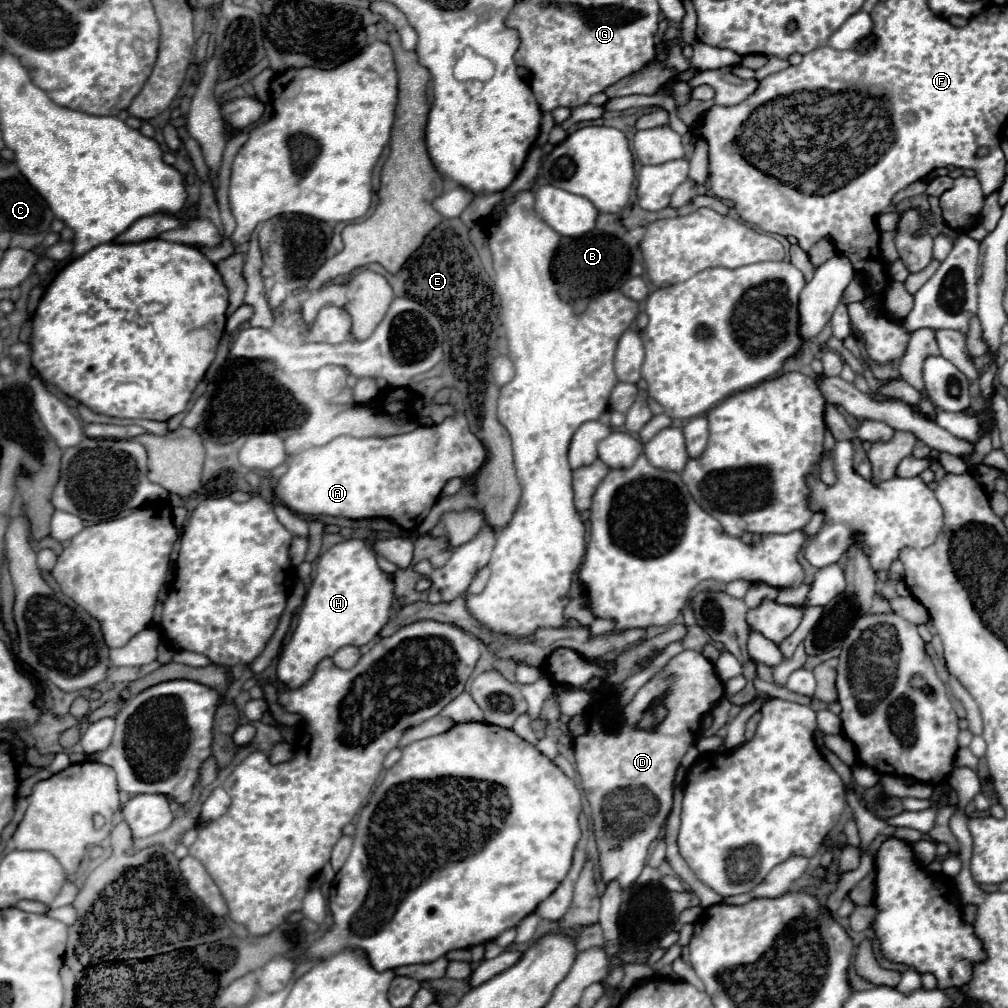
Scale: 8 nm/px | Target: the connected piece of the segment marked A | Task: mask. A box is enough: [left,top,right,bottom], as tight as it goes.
[276,412,484,530]

